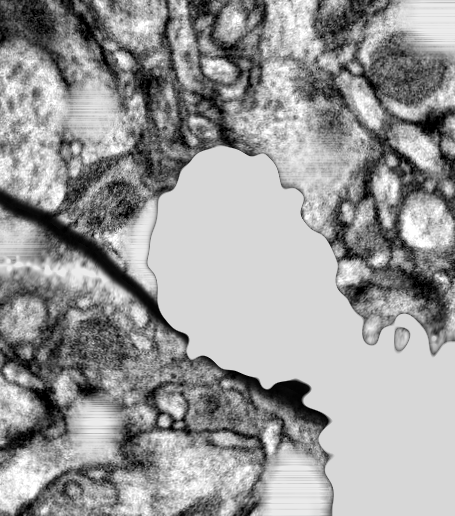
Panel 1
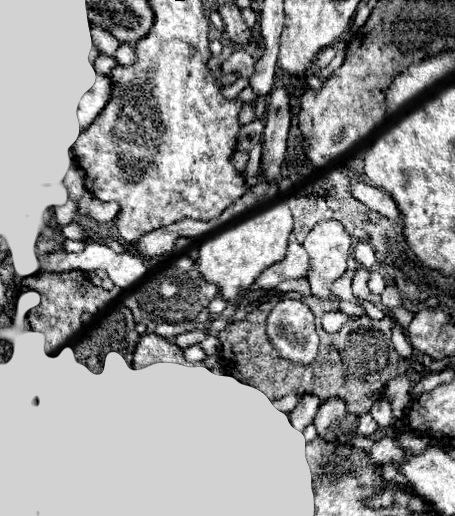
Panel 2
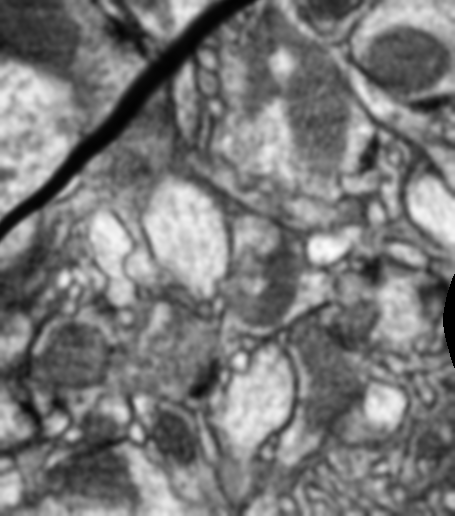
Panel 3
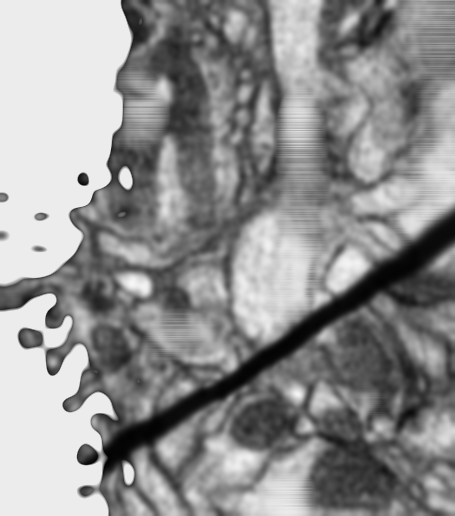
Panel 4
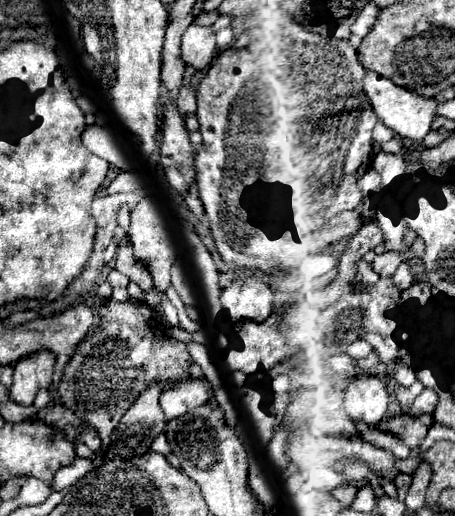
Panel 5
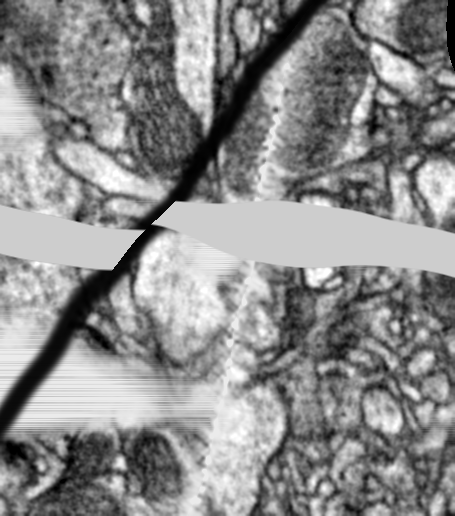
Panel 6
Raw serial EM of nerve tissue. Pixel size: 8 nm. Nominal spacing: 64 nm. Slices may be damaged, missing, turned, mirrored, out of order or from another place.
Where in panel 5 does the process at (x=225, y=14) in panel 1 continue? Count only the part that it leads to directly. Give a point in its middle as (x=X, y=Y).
(x=199, y=53)

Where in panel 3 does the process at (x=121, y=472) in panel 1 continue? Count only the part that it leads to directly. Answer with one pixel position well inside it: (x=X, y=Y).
(x=115, y=499)

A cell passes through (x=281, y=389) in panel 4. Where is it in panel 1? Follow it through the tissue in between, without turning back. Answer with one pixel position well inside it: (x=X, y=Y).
(x=173, y=404)

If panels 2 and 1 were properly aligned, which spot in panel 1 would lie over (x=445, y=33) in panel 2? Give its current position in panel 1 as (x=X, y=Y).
(x=3, y=26)

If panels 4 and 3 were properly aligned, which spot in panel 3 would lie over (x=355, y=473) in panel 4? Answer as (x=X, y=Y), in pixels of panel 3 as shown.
(x=88, y=474)

